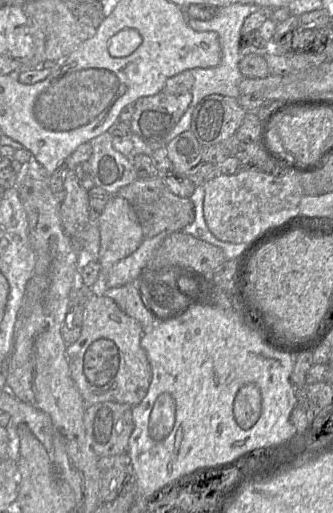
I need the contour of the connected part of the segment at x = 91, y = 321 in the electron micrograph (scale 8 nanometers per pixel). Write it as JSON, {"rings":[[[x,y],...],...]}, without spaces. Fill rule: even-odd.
{"rings":[[[92,289],[84,291],[85,316],[78,340],[67,345],[69,371],[87,405],[112,401],[135,406],[148,392],[151,366],[141,346],[144,328],[109,297]]]}

